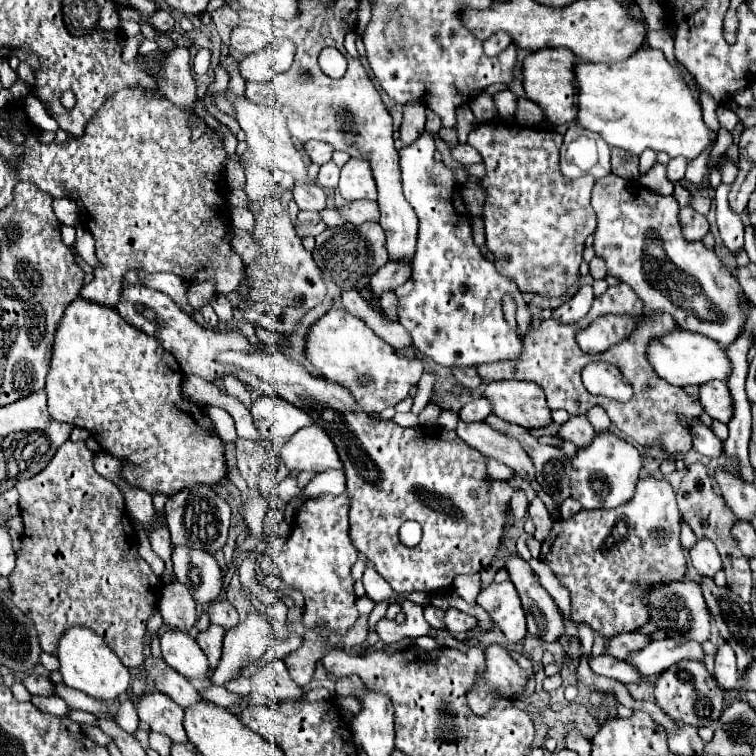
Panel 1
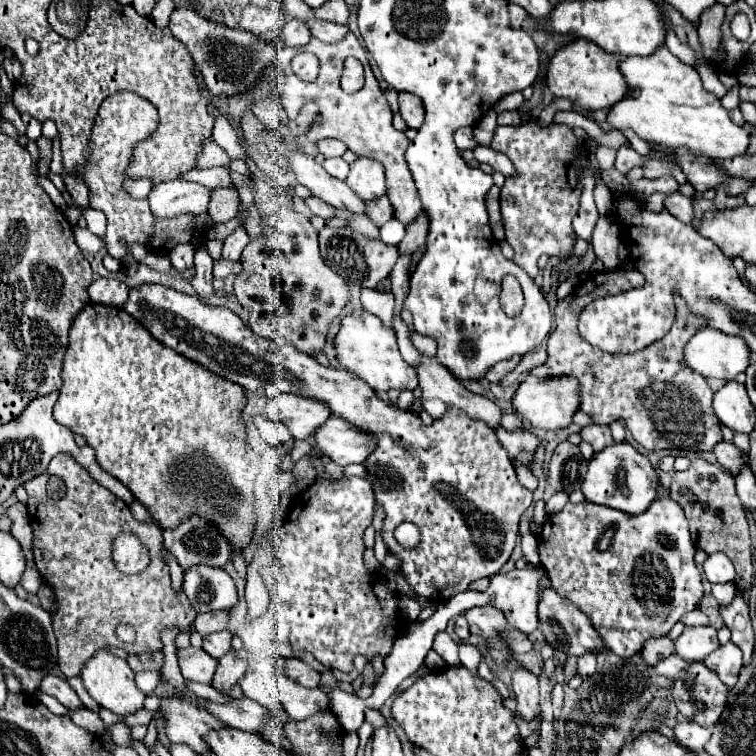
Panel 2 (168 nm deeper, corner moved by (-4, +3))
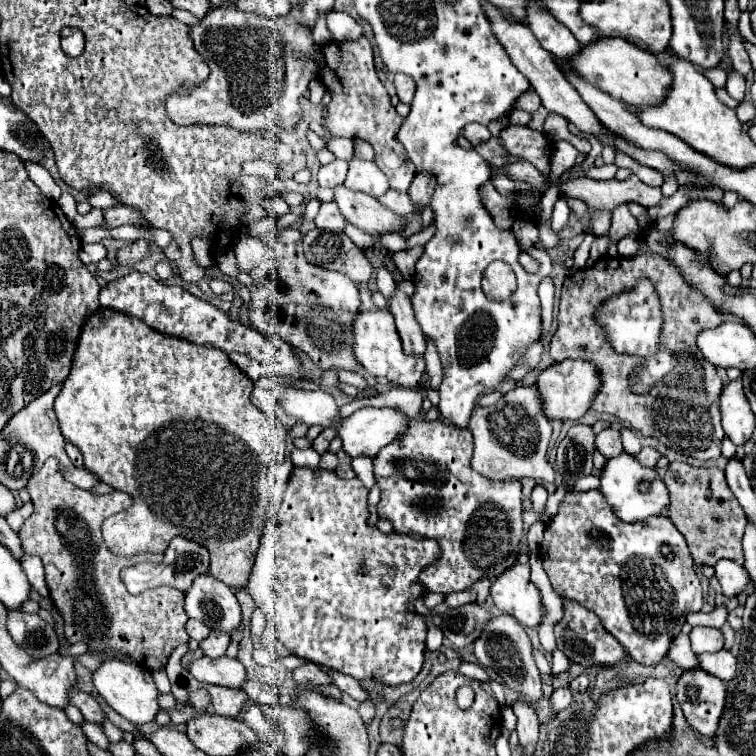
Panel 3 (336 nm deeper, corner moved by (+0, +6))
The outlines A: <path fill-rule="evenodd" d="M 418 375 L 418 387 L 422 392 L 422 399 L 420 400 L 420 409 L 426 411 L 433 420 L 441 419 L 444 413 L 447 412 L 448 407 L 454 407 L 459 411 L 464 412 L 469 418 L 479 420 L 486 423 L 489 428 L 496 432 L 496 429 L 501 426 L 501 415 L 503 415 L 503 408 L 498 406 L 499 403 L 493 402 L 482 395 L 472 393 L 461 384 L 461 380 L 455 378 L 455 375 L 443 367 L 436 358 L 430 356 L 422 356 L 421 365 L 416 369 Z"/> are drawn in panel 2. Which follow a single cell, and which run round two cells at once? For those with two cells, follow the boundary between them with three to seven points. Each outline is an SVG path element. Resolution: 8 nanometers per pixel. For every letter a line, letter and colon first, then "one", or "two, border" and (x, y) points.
A: two, border (422, 399), (438, 398), (448, 406)

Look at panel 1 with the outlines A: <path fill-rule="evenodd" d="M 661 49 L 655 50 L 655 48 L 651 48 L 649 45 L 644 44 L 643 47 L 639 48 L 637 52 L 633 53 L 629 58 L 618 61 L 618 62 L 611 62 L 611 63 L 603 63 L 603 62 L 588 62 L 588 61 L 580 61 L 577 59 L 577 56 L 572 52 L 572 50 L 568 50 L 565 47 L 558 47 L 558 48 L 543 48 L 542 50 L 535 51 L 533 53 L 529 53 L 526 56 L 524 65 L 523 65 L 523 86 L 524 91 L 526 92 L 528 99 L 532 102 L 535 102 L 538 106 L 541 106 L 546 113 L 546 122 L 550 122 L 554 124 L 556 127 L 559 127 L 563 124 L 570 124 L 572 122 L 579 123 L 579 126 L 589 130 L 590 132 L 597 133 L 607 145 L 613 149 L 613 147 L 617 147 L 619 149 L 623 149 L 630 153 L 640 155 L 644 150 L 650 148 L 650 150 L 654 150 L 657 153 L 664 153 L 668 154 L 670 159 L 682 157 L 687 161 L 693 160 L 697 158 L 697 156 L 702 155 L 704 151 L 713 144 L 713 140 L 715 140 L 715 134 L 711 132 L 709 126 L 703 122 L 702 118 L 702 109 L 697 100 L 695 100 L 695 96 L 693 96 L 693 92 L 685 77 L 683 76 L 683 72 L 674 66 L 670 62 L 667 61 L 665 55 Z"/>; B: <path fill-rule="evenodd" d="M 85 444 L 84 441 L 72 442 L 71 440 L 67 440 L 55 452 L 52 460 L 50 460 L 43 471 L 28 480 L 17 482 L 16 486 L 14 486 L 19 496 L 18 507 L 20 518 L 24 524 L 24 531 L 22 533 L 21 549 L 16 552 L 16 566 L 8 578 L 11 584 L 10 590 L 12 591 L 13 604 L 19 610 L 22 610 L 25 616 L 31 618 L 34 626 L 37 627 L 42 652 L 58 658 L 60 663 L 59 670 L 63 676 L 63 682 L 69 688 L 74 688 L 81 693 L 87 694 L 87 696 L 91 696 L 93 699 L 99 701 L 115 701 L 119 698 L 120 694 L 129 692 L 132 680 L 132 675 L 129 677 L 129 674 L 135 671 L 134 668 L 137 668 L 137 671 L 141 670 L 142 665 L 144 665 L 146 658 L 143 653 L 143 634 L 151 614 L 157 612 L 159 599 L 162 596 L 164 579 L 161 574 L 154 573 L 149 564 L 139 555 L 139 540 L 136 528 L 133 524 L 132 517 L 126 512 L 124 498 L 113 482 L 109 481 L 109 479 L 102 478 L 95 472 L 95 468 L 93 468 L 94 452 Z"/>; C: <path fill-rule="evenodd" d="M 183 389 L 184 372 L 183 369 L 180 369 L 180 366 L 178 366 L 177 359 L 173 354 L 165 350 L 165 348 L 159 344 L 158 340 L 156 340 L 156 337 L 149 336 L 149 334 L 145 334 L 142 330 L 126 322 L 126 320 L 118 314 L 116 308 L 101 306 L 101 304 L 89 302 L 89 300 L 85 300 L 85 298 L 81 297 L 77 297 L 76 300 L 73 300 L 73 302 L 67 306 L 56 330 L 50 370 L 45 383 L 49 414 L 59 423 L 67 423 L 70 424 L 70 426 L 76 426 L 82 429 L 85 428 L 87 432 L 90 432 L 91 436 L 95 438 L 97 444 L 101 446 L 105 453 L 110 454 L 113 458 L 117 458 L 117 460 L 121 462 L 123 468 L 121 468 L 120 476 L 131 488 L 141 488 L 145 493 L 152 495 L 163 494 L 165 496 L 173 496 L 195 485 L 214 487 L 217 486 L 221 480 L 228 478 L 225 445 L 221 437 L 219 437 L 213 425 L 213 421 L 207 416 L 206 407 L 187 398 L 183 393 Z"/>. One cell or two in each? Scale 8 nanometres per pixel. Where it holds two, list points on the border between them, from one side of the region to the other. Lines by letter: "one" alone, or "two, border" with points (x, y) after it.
A: two, border (580, 62), (574, 68), (575, 80), (578, 84), (578, 110), (575, 121)
B: two, border (56, 656), (60, 637), (71, 627), (81, 625), (88, 627), (96, 633), (131, 671)
C: one

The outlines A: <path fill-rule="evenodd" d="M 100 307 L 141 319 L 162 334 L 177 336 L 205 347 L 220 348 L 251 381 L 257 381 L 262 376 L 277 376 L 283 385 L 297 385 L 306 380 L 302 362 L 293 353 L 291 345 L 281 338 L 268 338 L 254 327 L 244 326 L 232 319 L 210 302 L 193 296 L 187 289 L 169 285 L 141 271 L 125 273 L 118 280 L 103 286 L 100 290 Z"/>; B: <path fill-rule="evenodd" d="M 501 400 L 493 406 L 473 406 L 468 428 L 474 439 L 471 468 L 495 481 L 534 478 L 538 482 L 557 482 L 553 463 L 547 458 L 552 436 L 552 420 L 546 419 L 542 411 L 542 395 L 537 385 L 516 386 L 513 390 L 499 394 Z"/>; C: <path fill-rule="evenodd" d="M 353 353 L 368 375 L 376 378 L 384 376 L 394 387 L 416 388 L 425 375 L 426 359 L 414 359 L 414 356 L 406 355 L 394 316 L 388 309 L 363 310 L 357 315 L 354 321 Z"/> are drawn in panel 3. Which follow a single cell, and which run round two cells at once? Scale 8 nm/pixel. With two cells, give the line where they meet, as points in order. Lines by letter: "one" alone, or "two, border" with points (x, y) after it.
A: one
B: one
C: one

